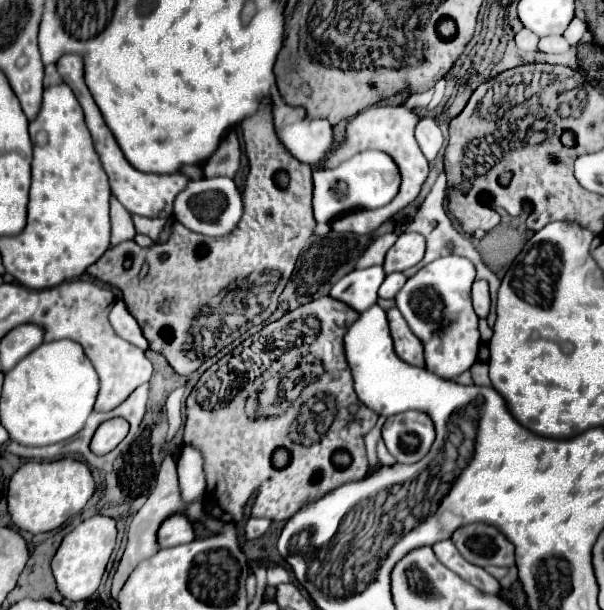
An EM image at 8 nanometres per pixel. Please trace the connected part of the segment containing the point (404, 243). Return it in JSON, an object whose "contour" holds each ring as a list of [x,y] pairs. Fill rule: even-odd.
{"contour":[[[405,232],[399,236],[399,240],[387,252],[383,268],[391,268],[391,270],[385,270],[387,274],[403,272],[403,270],[415,266],[417,262],[421,262],[423,254],[425,254],[425,238],[421,234]],[[393,268],[401,268],[401,270],[393,270]]]}

